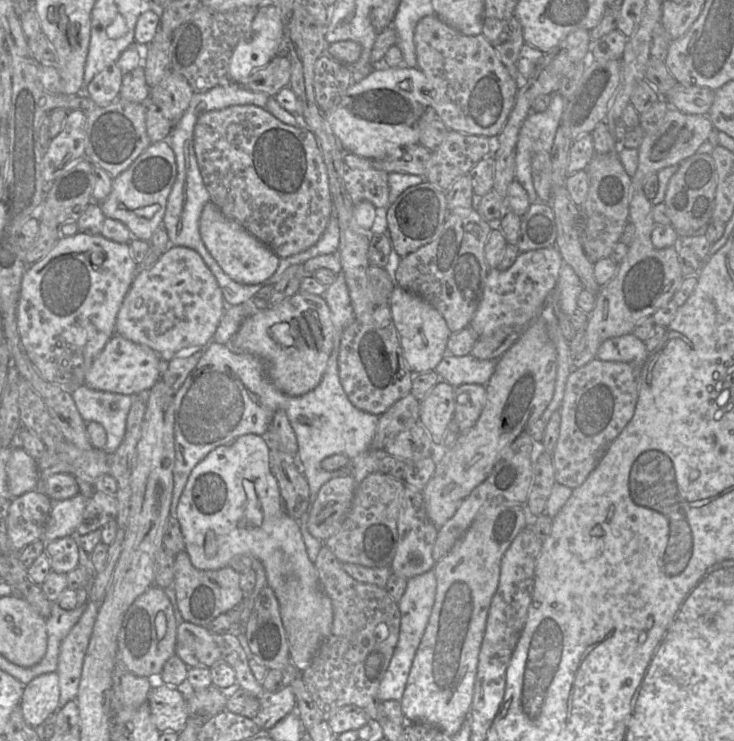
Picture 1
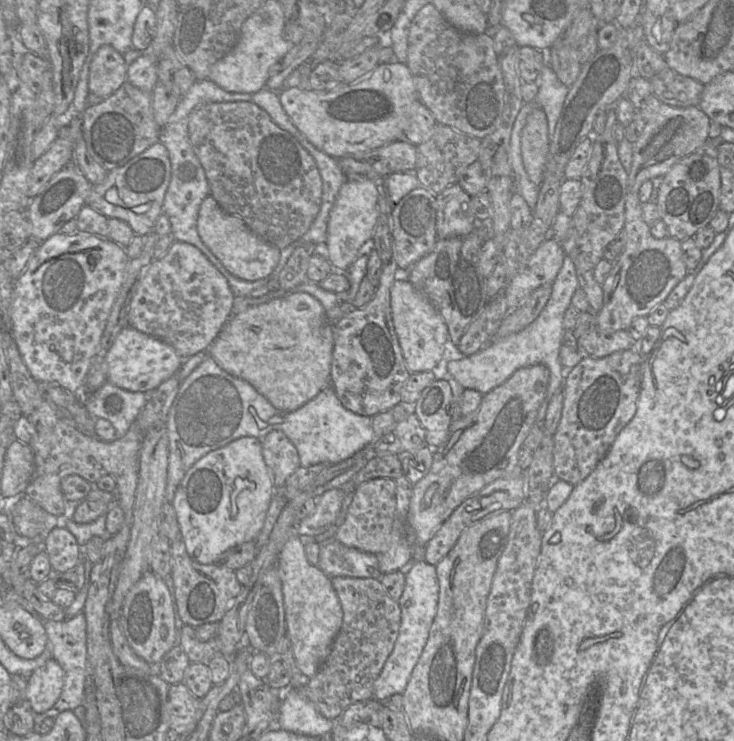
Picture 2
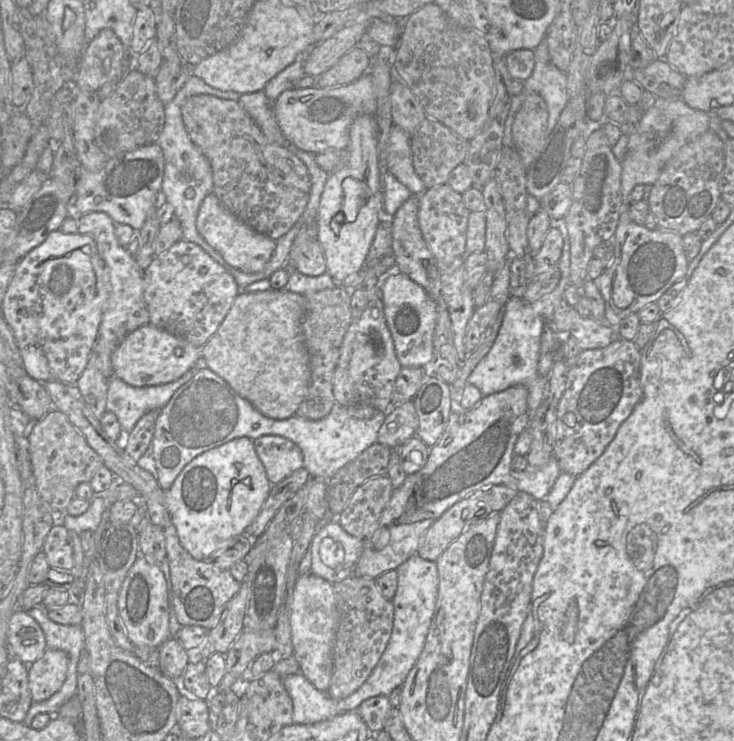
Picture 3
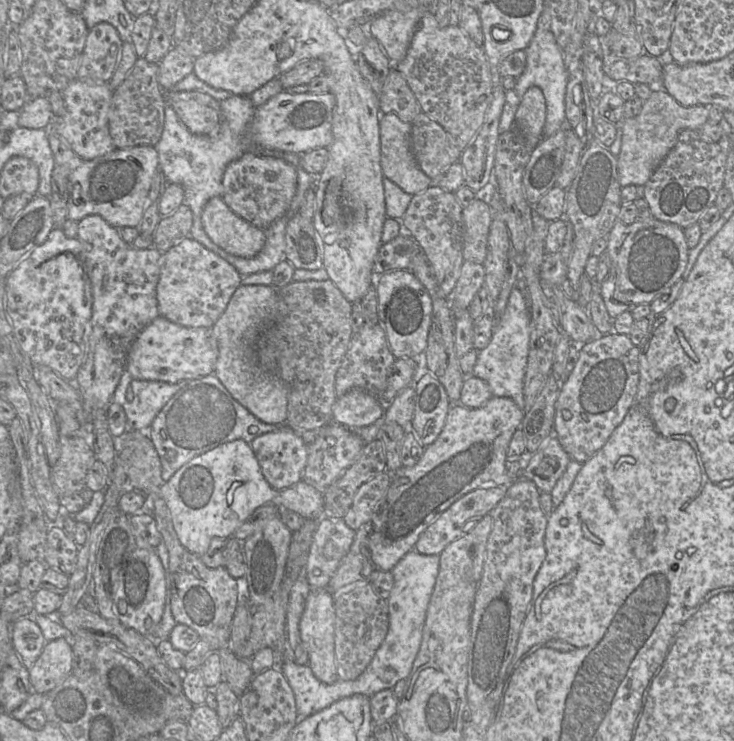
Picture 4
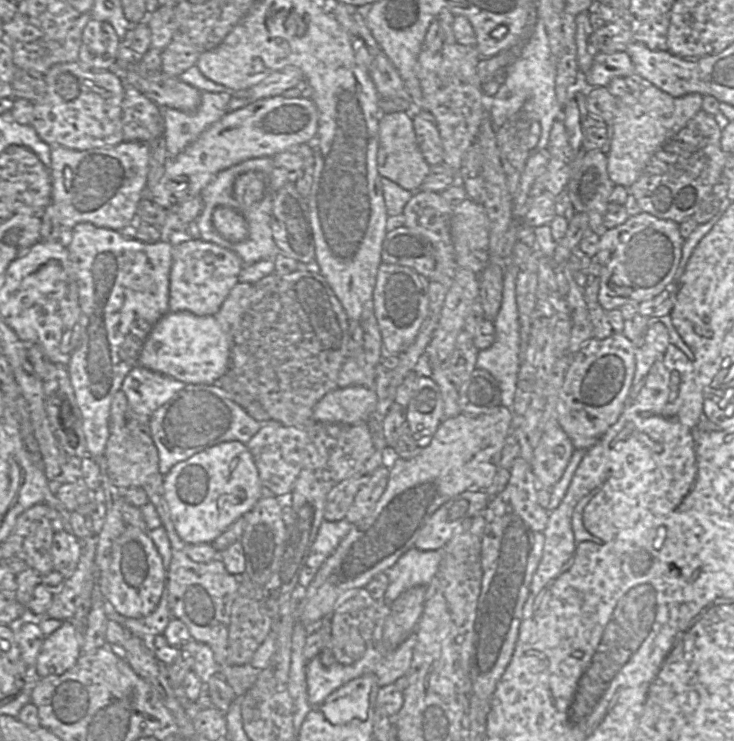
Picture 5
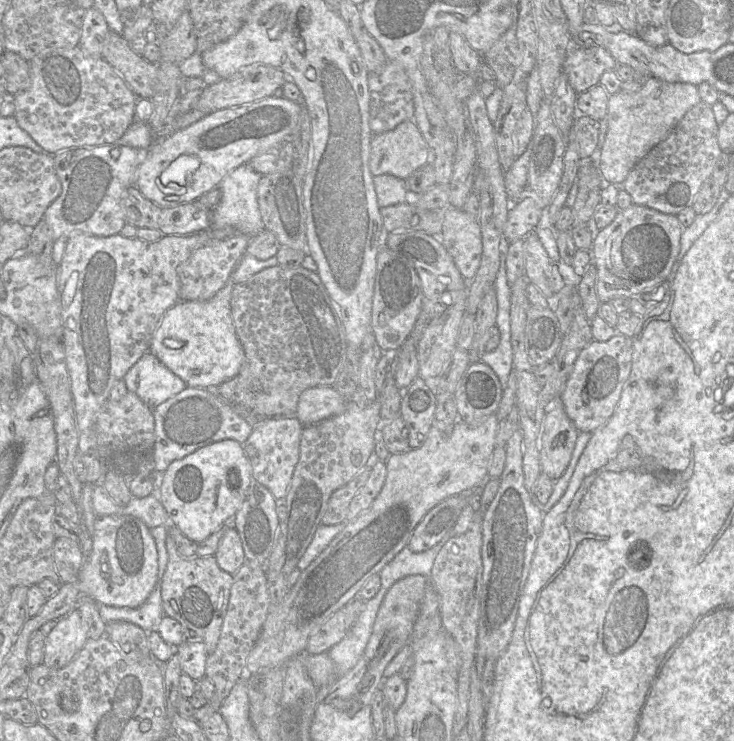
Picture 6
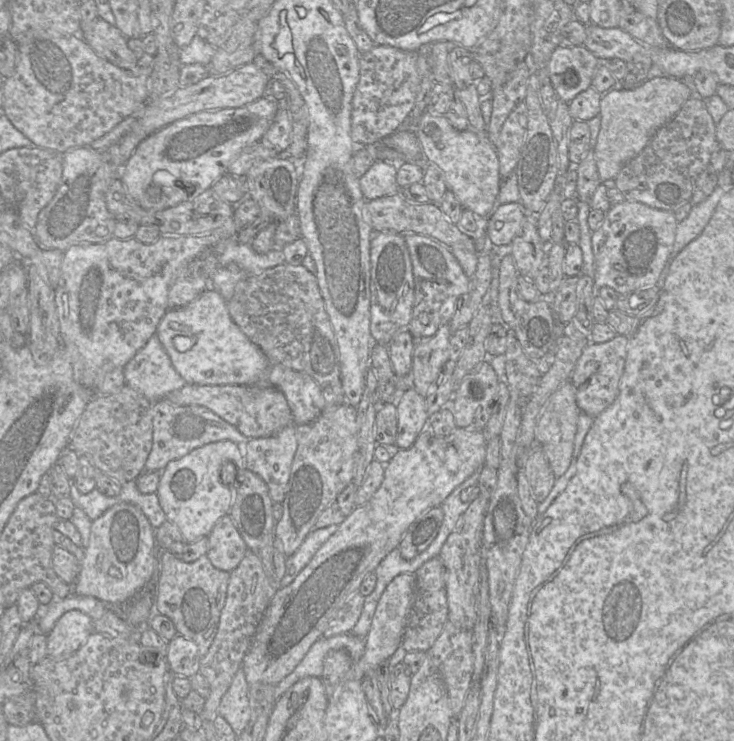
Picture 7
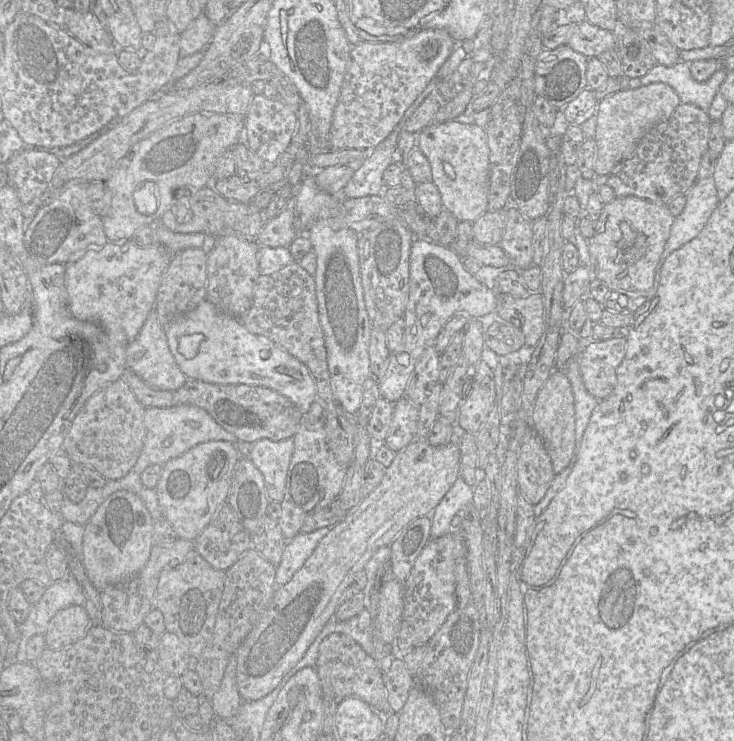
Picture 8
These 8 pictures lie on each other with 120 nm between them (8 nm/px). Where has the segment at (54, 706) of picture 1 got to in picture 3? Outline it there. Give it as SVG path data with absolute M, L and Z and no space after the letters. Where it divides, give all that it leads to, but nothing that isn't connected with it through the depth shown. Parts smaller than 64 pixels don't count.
M46 649L43 655L28 665L28 686L33 702L42 702L63 686L68 670L64 651Z

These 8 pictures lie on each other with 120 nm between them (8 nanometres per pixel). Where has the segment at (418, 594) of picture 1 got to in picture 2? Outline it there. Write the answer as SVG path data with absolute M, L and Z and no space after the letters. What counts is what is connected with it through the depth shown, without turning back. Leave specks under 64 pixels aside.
M415 560L404 570L405 587L398 600L401 610L399 634L394 648L373 686L373 698L379 702L387 702L391 696L404 693L412 671L426 645L429 630L437 612L439 597L435 566L425 560Z

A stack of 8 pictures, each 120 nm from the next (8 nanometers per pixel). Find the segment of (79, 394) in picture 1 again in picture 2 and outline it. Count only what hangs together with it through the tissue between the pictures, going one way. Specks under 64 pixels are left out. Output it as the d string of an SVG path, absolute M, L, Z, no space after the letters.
M106 382L98 390L82 395L82 402L94 418L110 421L116 437L123 437L135 422L148 400L149 393L131 392Z

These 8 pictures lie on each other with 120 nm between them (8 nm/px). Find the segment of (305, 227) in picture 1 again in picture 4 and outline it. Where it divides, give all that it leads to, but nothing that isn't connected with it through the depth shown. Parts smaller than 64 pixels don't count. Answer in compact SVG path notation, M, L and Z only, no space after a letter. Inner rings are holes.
M165 91L165 101L193 134L218 133L222 114L220 102L212 96L200 91ZM245 153L230 162L222 178L222 199L243 220L265 230L282 217L296 193L297 173L294 166L280 158Z

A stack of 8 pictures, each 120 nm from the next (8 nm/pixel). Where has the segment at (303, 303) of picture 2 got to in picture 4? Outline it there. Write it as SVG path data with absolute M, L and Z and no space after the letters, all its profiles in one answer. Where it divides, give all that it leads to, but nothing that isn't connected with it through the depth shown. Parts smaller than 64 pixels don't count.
M241 284L211 328L218 349L214 375L232 397L256 418L273 425L286 424L288 389L279 376L263 370L258 364L255 343L267 328L278 322L285 314L286 305L274 286Z

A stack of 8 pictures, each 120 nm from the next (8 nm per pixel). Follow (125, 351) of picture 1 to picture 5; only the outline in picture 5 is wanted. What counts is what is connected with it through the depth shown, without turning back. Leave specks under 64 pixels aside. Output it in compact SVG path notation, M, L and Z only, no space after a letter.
M171 312L155 324L138 357L138 364L186 384L219 384L230 367L231 341L215 315Z

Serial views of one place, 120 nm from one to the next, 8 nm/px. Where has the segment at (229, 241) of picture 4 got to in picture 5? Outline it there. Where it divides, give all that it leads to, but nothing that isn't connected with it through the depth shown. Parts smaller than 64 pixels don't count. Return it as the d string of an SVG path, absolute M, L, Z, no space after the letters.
M216 207L212 213L212 224L221 236L232 243L244 241L249 235L246 219L230 207Z

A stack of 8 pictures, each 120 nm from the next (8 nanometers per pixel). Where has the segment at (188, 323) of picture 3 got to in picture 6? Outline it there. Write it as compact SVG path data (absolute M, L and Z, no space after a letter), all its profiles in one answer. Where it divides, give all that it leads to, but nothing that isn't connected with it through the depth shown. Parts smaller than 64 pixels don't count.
M235 234L229 238L216 240L196 249L177 268L179 298L183 301L206 301L212 298L228 282L231 273L242 256L246 254L250 239L245 234Z

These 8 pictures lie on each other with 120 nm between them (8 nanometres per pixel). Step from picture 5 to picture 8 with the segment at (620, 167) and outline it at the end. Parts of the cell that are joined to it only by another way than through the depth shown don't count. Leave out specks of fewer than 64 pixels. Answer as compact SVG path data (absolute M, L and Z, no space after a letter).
M661 82L637 89L620 90L599 101L594 136L596 174L609 175L615 166L631 158L646 132L666 121L680 103L680 98L674 89Z

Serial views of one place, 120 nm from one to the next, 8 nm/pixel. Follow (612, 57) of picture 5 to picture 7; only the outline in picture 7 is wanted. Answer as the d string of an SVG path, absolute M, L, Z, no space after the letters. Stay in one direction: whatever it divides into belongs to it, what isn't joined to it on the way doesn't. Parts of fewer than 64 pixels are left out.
M559 46L549 61L549 75L559 100L569 103L591 86L601 61L584 46Z

